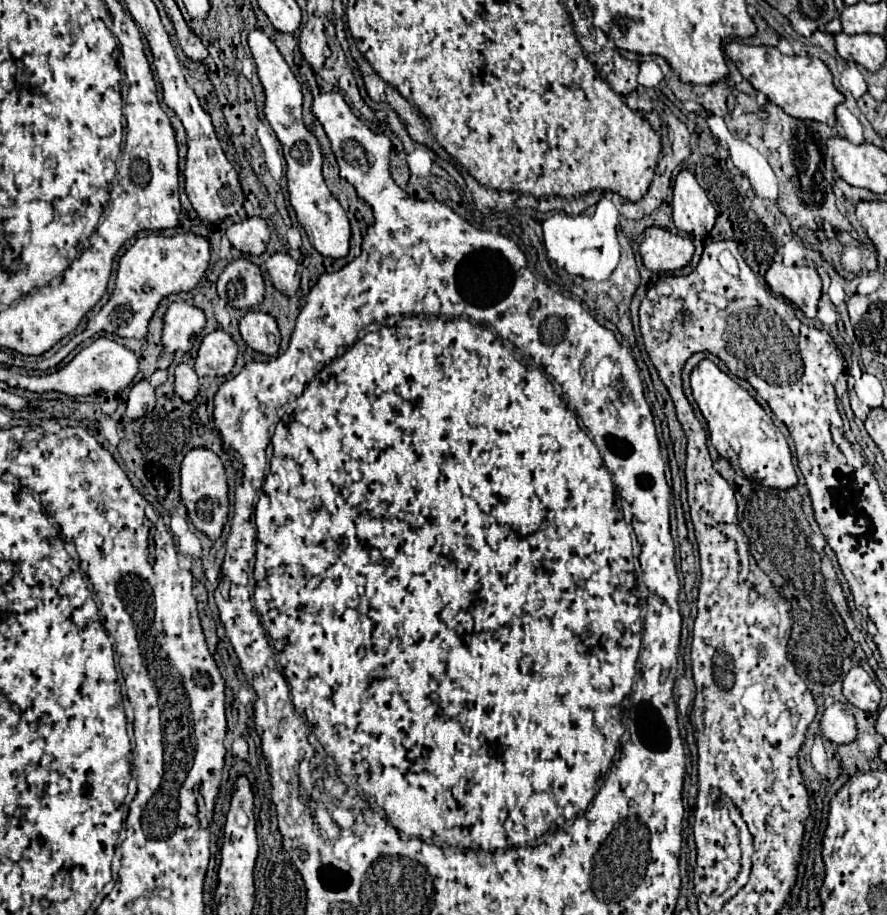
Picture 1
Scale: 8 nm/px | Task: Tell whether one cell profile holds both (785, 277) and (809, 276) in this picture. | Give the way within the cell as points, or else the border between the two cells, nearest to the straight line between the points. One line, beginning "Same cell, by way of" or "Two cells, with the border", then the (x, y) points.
Same cell, by way of (791, 288)

